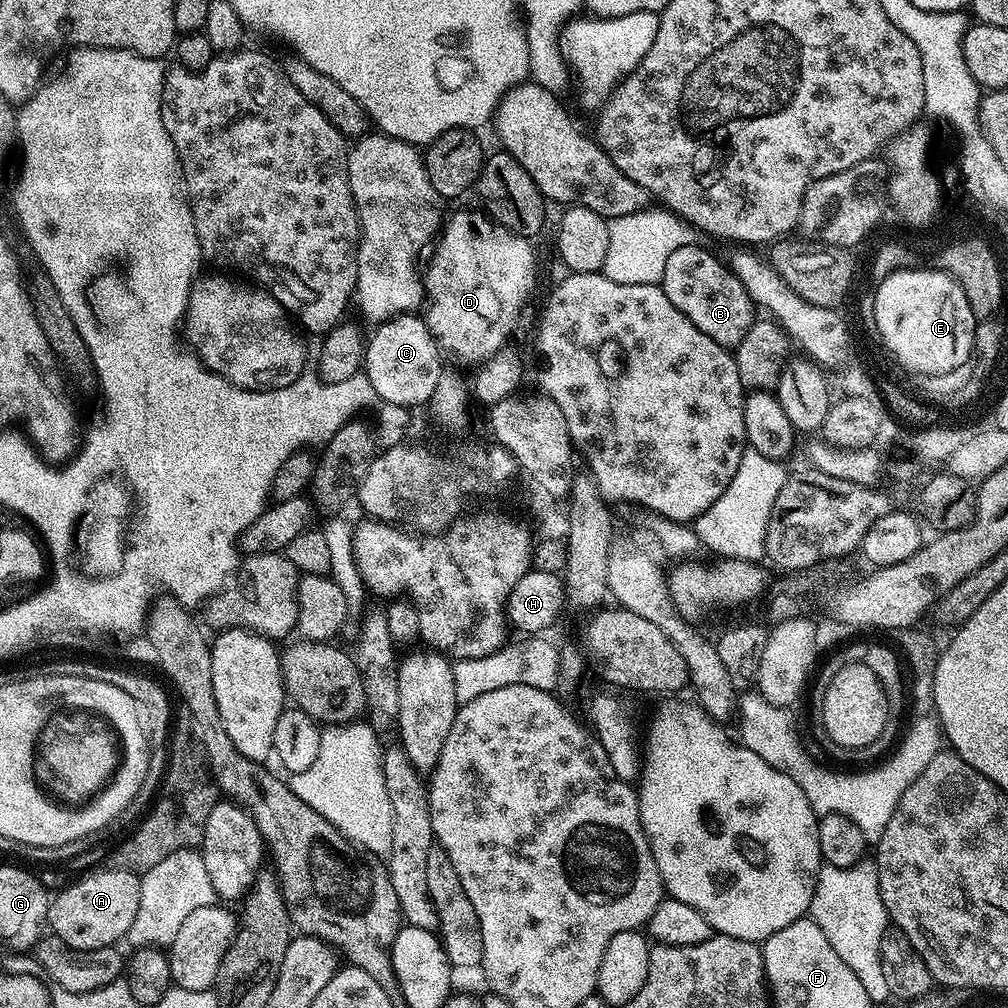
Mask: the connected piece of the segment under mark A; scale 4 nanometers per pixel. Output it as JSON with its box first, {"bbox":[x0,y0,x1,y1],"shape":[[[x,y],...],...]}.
{"bbox":[47,870,141,950],"shape":[[[115,870],[116,872],[92,872],[81,880],[73,882],[69,888],[51,897],[48,910],[47,927],[51,935],[62,938],[66,946],[74,946],[78,950],[94,950],[119,945],[125,939],[127,931],[133,925],[134,916],[138,911],[139,886],[141,877],[134,872]]]}

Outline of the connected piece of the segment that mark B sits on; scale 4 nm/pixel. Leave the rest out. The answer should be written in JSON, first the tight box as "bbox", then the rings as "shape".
{"bbox":[662,242,754,350],"shape":[[[693,242],[686,246],[678,246],[674,254],[666,262],[662,290],[706,338],[714,338],[723,348],[735,350],[746,330],[750,330],[754,319],[754,305],[746,290],[727,263],[724,264],[712,252],[699,248]]]}

